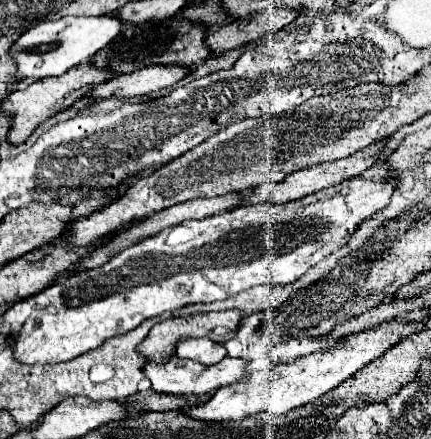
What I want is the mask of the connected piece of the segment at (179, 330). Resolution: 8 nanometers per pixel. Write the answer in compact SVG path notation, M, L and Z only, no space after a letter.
M225 310L225 312L207 312L207 314L193 314L187 318L169 318L151 328L147 338L137 346L137 354L143 356L145 362L167 362L175 354L175 344L181 338L199 338L207 336L213 342L227 342L235 336L235 330L239 326L241 314L237 310Z

